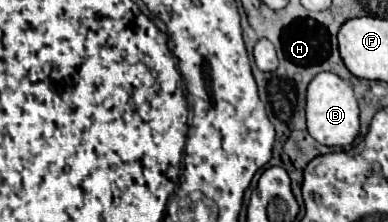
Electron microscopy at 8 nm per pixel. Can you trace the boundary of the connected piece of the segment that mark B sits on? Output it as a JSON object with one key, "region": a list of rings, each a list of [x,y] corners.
{"region":[[[321,72],[307,88],[307,130],[323,146],[349,146],[359,134],[359,108],[353,88],[331,72]]]}

